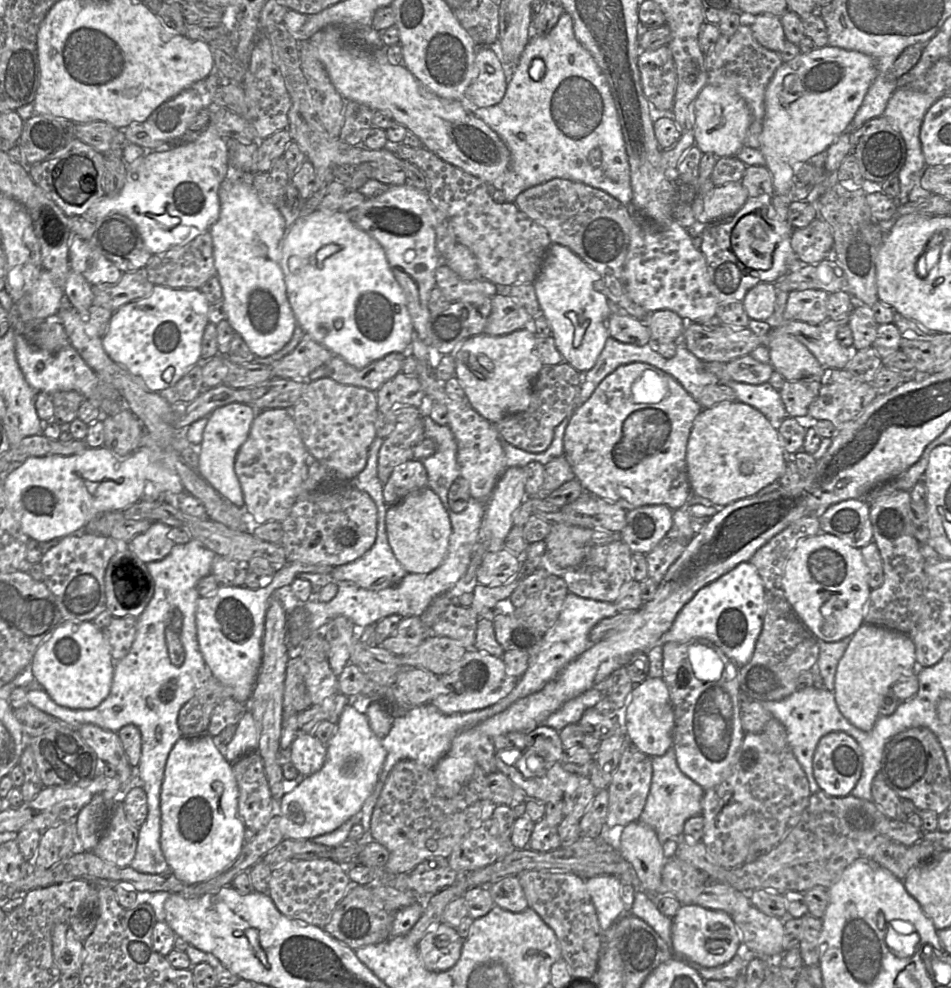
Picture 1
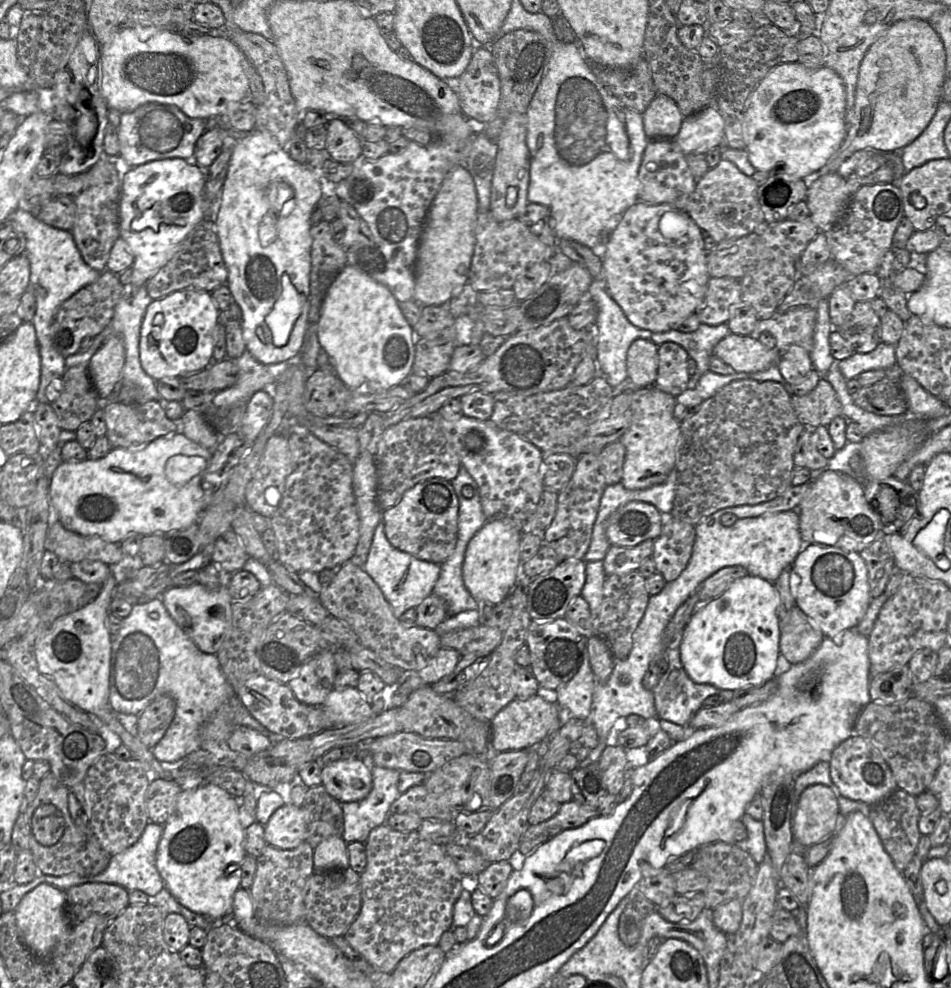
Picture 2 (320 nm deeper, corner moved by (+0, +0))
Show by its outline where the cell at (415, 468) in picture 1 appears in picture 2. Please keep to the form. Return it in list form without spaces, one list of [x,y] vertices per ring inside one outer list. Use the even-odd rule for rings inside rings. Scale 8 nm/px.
[[[430,478],[407,490],[395,506],[383,510],[382,521],[388,541],[417,559],[442,564],[455,550],[458,537],[459,501],[451,482]]]

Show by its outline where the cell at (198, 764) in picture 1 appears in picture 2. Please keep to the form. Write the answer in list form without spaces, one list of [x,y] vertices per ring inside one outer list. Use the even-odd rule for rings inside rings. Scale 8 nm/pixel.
[[[212,783],[182,789],[174,813],[163,825],[156,855],[156,866],[164,887],[181,905],[195,913],[214,920],[231,920],[234,894],[240,888],[241,866],[246,856],[244,839],[237,798]]]

